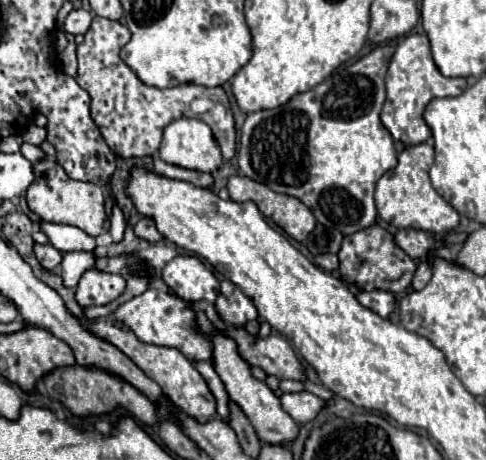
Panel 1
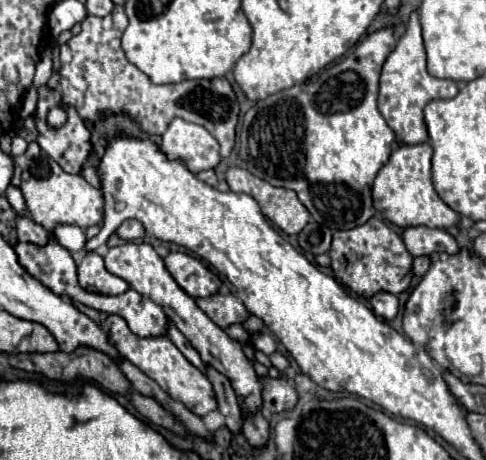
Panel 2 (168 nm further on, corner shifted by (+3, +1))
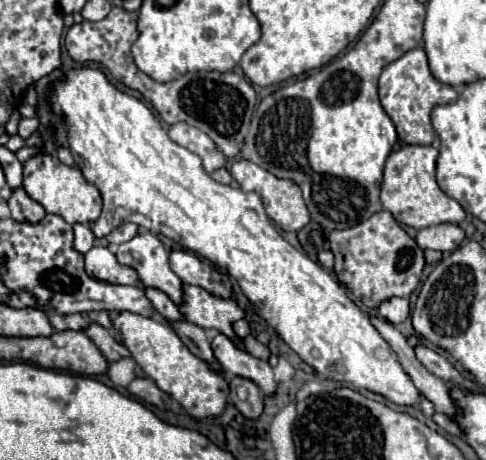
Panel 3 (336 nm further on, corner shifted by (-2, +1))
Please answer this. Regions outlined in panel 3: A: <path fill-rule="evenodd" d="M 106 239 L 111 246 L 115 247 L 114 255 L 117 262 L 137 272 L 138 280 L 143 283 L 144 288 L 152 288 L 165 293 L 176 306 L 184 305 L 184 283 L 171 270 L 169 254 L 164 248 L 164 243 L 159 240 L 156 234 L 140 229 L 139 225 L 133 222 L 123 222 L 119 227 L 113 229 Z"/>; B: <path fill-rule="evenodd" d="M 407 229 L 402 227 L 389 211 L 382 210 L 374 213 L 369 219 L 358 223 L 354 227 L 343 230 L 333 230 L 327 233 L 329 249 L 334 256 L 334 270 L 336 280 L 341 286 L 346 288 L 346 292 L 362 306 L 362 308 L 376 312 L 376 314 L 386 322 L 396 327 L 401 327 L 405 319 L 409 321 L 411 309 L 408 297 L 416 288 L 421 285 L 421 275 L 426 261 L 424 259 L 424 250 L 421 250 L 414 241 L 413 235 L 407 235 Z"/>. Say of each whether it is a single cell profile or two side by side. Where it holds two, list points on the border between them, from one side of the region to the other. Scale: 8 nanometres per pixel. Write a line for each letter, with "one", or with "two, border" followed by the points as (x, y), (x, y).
A: two, border (141, 229), (134, 236), (115, 247)
B: two, border (407, 298), (403, 296), (390, 296), (376, 311)

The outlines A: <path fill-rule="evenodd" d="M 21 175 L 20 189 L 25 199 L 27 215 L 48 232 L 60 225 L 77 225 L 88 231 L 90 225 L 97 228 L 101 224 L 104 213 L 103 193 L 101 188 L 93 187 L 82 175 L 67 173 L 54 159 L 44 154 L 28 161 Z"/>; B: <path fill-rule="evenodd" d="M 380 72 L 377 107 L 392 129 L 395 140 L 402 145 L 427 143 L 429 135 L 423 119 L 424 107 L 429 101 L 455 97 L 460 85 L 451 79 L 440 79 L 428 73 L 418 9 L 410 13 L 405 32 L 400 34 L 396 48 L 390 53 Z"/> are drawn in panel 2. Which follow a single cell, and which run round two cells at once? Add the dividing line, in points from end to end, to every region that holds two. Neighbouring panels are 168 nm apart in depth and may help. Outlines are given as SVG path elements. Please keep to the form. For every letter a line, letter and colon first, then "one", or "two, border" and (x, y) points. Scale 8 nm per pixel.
A: one
B: one

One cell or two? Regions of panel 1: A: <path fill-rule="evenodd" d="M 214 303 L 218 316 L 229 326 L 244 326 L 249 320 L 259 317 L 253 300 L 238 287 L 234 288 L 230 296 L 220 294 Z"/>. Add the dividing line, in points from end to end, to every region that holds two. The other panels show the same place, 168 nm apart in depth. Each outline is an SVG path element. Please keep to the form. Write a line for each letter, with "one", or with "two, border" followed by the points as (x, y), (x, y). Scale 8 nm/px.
A: one

